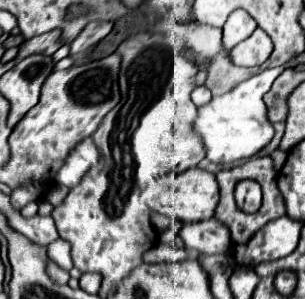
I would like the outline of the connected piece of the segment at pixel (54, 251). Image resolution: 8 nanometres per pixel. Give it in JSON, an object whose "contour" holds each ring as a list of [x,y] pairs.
{"contour":[[[62,238],[54,240],[52,244],[46,246],[48,250],[48,258],[54,260],[58,266],[62,266],[64,270],[70,270],[74,264],[72,264],[72,256],[70,256],[70,244]]]}

